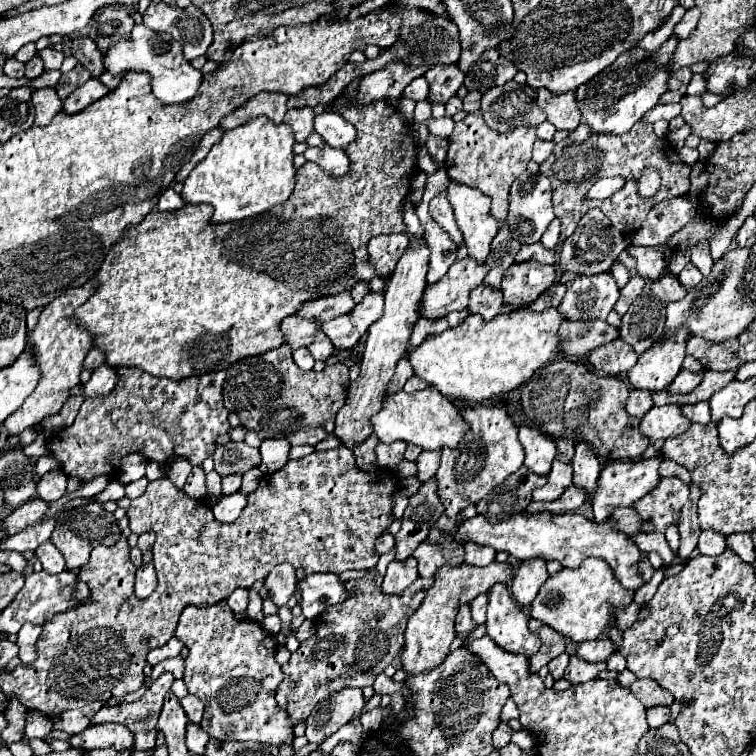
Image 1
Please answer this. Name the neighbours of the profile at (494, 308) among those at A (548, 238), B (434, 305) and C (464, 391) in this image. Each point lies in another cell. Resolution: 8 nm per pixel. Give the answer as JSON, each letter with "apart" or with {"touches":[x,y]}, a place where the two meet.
{"A":"apart","B":{"touches":[470,292]},"C":{"touches":[489,319]}}

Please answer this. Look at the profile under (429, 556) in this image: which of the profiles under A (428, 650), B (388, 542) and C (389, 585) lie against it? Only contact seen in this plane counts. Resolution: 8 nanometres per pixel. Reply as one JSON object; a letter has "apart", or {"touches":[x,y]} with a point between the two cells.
{"A":{"touches":[446,564]},"B":"apart","C":{"touches":[416,566]}}

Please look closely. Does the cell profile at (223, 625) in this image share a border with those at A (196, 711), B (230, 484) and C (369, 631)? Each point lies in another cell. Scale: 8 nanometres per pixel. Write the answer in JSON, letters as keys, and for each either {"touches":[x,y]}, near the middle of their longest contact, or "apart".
{"A":{"touches":[203,704]},"B":"apart","C":{"touches":[276,700]}}

